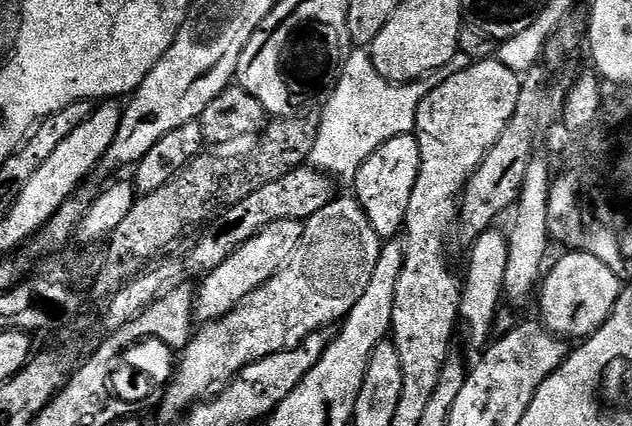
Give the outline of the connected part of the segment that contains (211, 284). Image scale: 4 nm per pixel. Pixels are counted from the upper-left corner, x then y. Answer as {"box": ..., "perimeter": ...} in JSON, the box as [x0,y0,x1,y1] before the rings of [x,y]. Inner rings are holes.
{"box":[195,221,304,323],"perimeter":[[[279,221],[270,223],[258,235],[254,235],[254,239],[242,243],[242,247],[238,247],[238,251],[234,251],[234,255],[230,255],[226,263],[219,265],[213,273],[207,274],[199,282],[195,316],[207,323],[237,309],[250,294],[258,291],[258,287],[265,285],[288,262],[303,234],[304,226],[301,222]]]}

